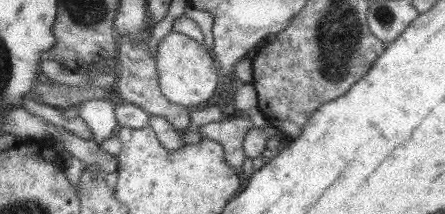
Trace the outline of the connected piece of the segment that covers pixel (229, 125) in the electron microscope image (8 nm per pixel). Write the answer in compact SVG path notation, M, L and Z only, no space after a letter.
M229 112L226 119L200 127L200 135L209 137L222 145L226 163L237 170L242 167L246 159L243 143L248 128L252 127L254 126L250 119L242 112Z

